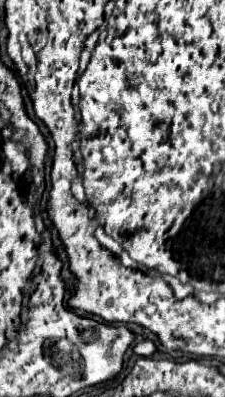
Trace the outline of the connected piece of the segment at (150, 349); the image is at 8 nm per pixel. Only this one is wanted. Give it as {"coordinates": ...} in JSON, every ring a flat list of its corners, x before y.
{"coordinates":[[144,340,137,343,134,346,133,351,141,357,151,357,157,352,157,348,152,341]]}

